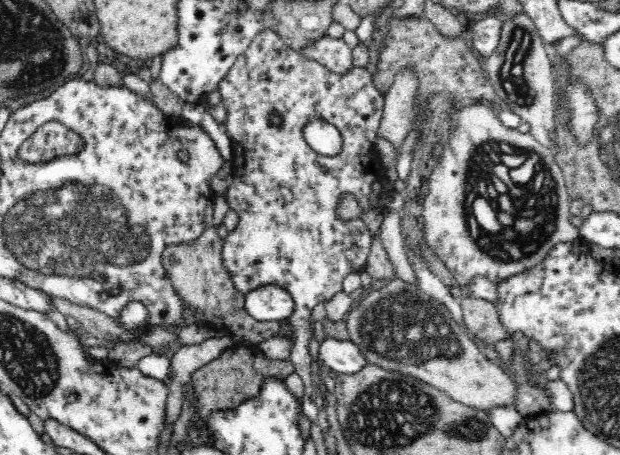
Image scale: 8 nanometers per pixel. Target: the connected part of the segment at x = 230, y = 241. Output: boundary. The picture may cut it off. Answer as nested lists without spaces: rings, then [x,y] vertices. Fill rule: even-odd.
[[[264,29],[254,36],[254,39],[250,42],[246,51],[243,51],[242,55],[237,57],[234,65],[225,75],[225,79],[218,85],[218,91],[222,96],[221,103],[226,110],[226,118],[222,121],[221,127],[232,141],[231,144],[234,154],[233,168],[236,175],[234,181],[230,184],[230,187],[222,196],[224,201],[228,204],[229,209],[232,209],[234,213],[237,213],[238,219],[240,220],[237,229],[232,233],[228,233],[223,241],[222,258],[224,258],[226,270],[230,270],[230,278],[234,280],[234,286],[236,286],[236,288],[241,292],[246,294],[249,291],[258,289],[258,287],[275,285],[281,287],[293,297],[294,311],[292,315],[290,315],[288,321],[294,340],[291,347],[289,361],[292,363],[292,366],[294,366],[295,374],[299,375],[300,379],[303,381],[304,397],[302,397],[302,401],[300,402],[300,409],[302,409],[304,414],[306,414],[306,417],[310,419],[310,422],[313,422],[317,419],[318,411],[320,411],[322,403],[318,398],[318,386],[315,382],[315,363],[310,354],[310,343],[312,343],[312,339],[314,339],[315,323],[312,320],[312,313],[314,313],[314,307],[316,307],[316,305],[320,305],[320,303],[324,304],[333,295],[336,295],[336,293],[343,290],[343,279],[347,275],[364,272],[364,267],[366,267],[370,255],[371,239],[373,238],[373,235],[370,232],[371,229],[368,229],[368,225],[366,225],[364,221],[356,219],[353,221],[344,221],[344,223],[342,223],[342,221],[336,217],[338,195],[342,195],[342,193],[352,193],[352,195],[356,195],[356,197],[360,199],[360,206],[362,206],[362,209],[366,212],[370,211],[370,209],[372,209],[372,211],[374,211],[374,209],[378,211],[378,208],[374,207],[370,202],[372,201],[370,197],[372,197],[372,193],[374,193],[374,185],[376,185],[376,183],[382,187],[382,192],[386,196],[386,200],[387,195],[389,193],[394,193],[395,191],[394,187],[389,190],[383,189],[386,180],[386,168],[381,164],[381,159],[379,158],[376,148],[376,141],[379,138],[378,133],[383,117],[385,100],[373,83],[373,74],[370,74],[366,68],[352,66],[349,70],[346,70],[341,74],[331,72],[325,67],[322,67],[318,62],[303,59],[296,50],[288,47],[277,36],[277,34],[272,31],[272,29]],[[273,117],[280,118],[280,123],[278,125],[272,123]],[[316,121],[326,121],[326,123],[334,125],[341,132],[343,149],[339,155],[326,158],[310,150],[308,143],[305,141],[304,129],[311,122]]]

